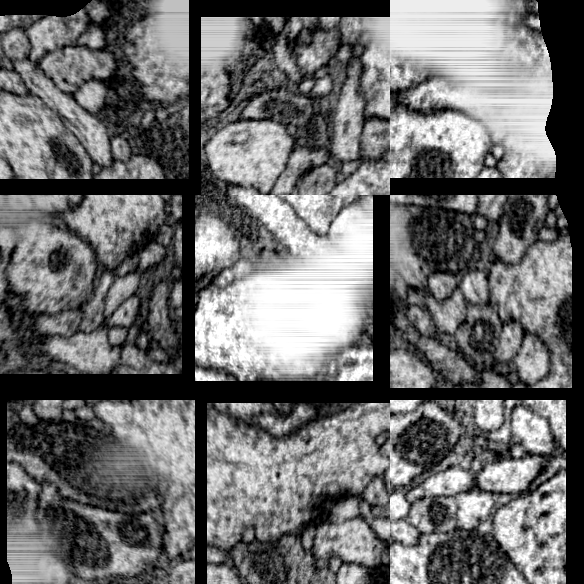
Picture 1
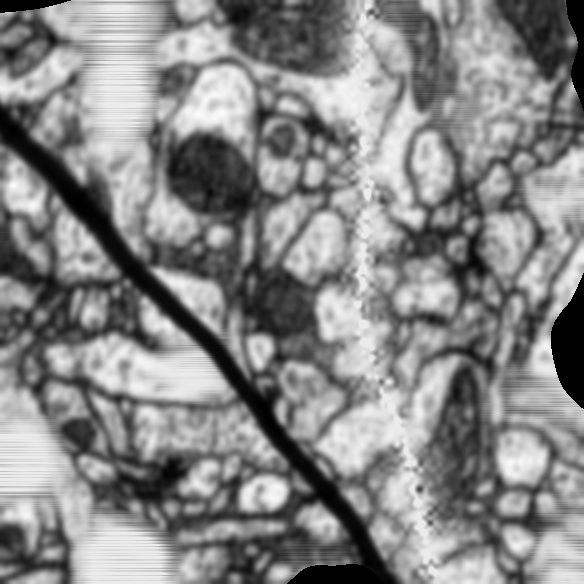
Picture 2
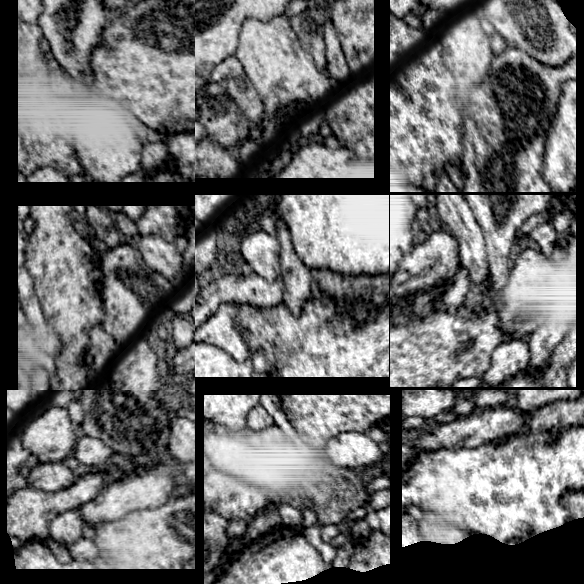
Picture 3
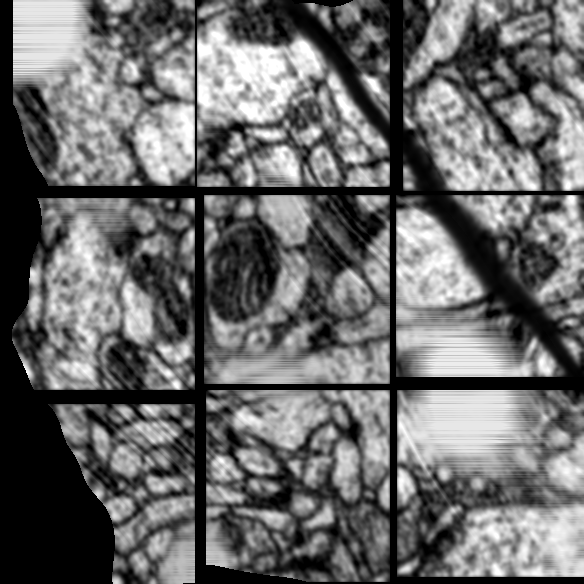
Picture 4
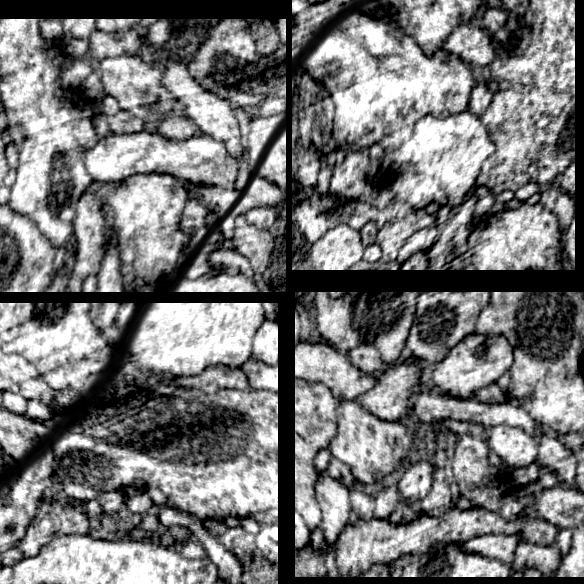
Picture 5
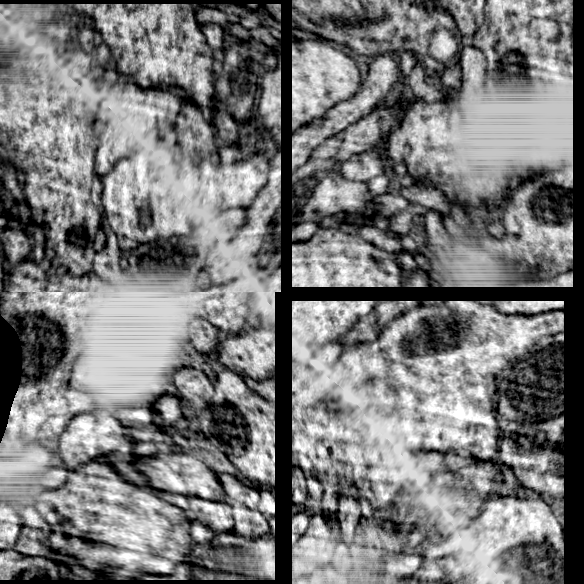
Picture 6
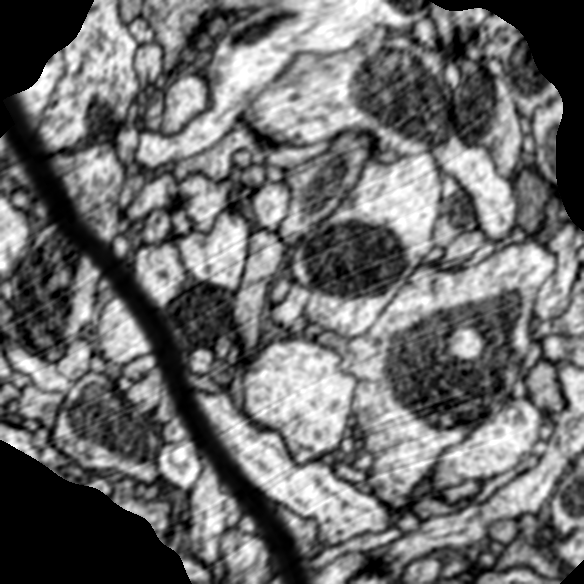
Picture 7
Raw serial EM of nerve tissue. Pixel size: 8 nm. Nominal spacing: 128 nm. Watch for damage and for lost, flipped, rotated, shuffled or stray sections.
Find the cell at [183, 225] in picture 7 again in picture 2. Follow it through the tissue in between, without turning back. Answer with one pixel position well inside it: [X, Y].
[429, 288]

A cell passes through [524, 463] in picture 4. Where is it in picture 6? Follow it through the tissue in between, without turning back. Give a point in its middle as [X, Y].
[454, 459]

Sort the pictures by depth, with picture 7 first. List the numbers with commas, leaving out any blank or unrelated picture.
7, 2, 3, 4, 5, 6, 1

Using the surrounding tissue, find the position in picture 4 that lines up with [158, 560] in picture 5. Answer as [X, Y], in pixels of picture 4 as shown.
[502, 513]

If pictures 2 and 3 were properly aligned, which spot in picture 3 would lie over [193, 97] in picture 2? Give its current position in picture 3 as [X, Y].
[287, 44]

